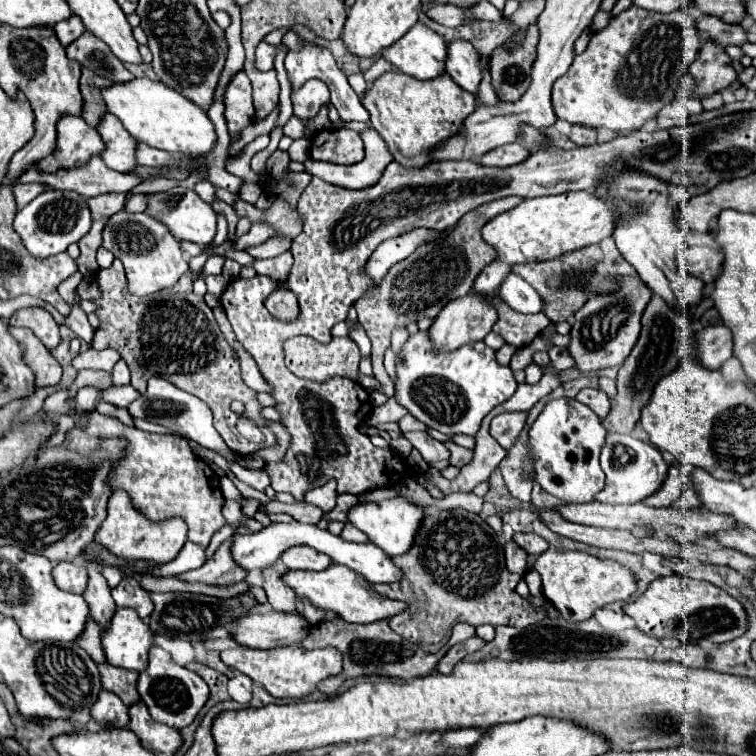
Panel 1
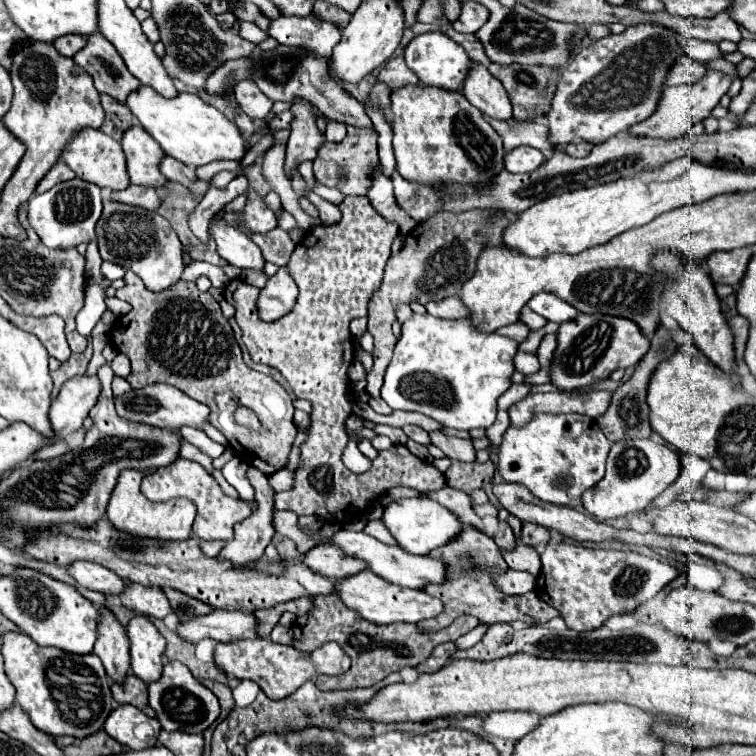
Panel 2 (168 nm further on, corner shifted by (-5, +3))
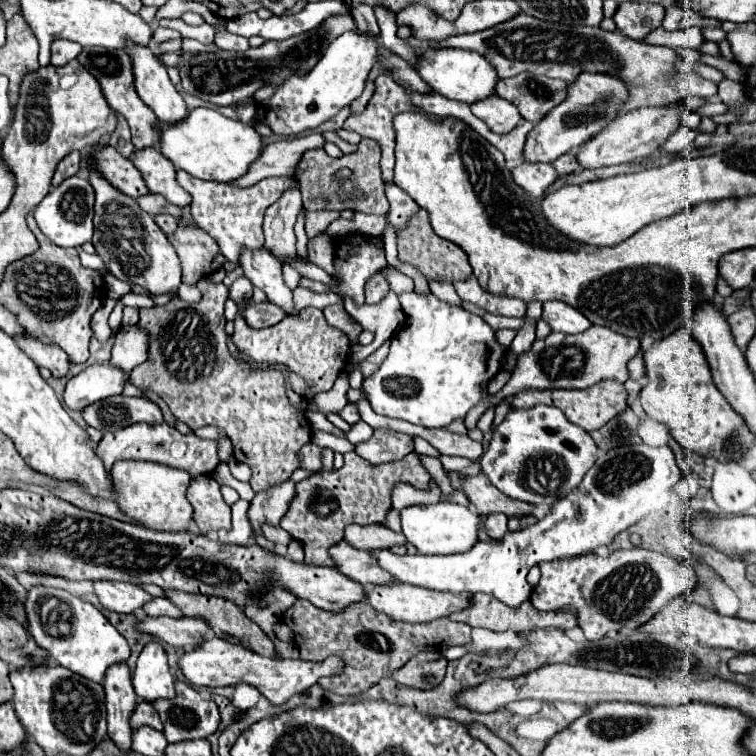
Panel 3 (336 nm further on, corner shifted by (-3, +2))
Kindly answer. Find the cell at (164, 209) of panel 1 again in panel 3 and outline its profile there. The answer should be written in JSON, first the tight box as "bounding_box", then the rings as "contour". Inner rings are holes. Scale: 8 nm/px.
{"bounding_box":[240,249,294,315],"contour":[[[242,249],[240,251],[240,269],[244,277],[248,277],[258,289],[266,293],[266,297],[284,307],[286,313],[294,315],[292,309],[292,299],[290,299],[290,289],[282,281],[282,265],[278,263],[276,257],[272,257],[266,249]]]}

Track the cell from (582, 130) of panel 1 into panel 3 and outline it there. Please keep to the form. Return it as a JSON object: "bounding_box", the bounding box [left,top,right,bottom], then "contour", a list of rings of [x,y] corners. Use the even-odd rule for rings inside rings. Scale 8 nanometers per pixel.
{"bounding_box":[552,153,580,175],"contour":[[[566,153],[566,155],[562,155],[556,163],[552,163],[554,165],[554,169],[558,171],[558,175],[568,175],[568,173],[574,173],[578,167],[580,167],[580,163],[578,163],[578,159],[576,159],[576,155],[572,155],[572,153]]]}

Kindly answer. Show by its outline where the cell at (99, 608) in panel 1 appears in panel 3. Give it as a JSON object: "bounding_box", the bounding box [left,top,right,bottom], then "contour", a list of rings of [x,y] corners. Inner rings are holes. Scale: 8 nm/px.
{"bounding_box":[104,663,136,751],"contour":[[[114,663],[104,675],[106,713],[108,713],[108,737],[118,747],[130,751],[130,713],[136,707],[136,693],[132,687],[132,675],[126,663]]]}

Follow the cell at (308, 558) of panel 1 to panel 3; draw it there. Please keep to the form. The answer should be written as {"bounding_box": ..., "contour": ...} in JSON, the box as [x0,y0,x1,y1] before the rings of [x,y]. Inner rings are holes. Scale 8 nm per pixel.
{"bounding_box":[330,541,392,585],"contour":[[[340,541],[330,547],[332,561],[336,563],[336,569],[342,571],[348,579],[360,583],[360,585],[372,585],[372,583],[392,583],[390,575],[374,563],[374,557],[368,551],[358,551],[350,547],[348,543]]]}

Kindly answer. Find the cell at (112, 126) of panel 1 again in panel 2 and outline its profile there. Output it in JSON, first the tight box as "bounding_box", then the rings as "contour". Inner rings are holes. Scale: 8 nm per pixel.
{"bounding_box":[122,126,166,188],"contour":[[[132,126],[130,130],[126,130],[122,148],[126,154],[132,184],[152,188],[160,188],[166,184],[164,174],[160,174],[160,162],[166,154],[164,150],[160,150],[160,144],[156,144],[152,136],[146,134],[144,128]]]}

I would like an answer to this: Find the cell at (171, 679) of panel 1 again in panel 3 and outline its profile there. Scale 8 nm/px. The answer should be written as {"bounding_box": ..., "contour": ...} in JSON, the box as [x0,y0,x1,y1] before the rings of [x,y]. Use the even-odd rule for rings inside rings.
{"bounding_box":[154,681,220,743],"contour":[[[176,681],[176,695],[172,699],[156,699],[154,709],[158,711],[162,725],[164,725],[164,737],[168,743],[178,743],[186,739],[206,739],[218,729],[220,723],[220,711],[218,705],[210,699],[204,699],[192,685],[184,681]]]}

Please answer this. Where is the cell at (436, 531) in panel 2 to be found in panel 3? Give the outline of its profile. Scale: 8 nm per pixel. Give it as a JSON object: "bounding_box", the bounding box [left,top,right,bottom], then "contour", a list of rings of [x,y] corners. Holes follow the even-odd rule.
{"bounding_box":[400,503,478,555],"contour":[[[436,503],[436,505],[412,505],[400,511],[402,533],[408,543],[412,543],[422,555],[450,555],[468,551],[478,541],[478,515],[456,503]]]}

